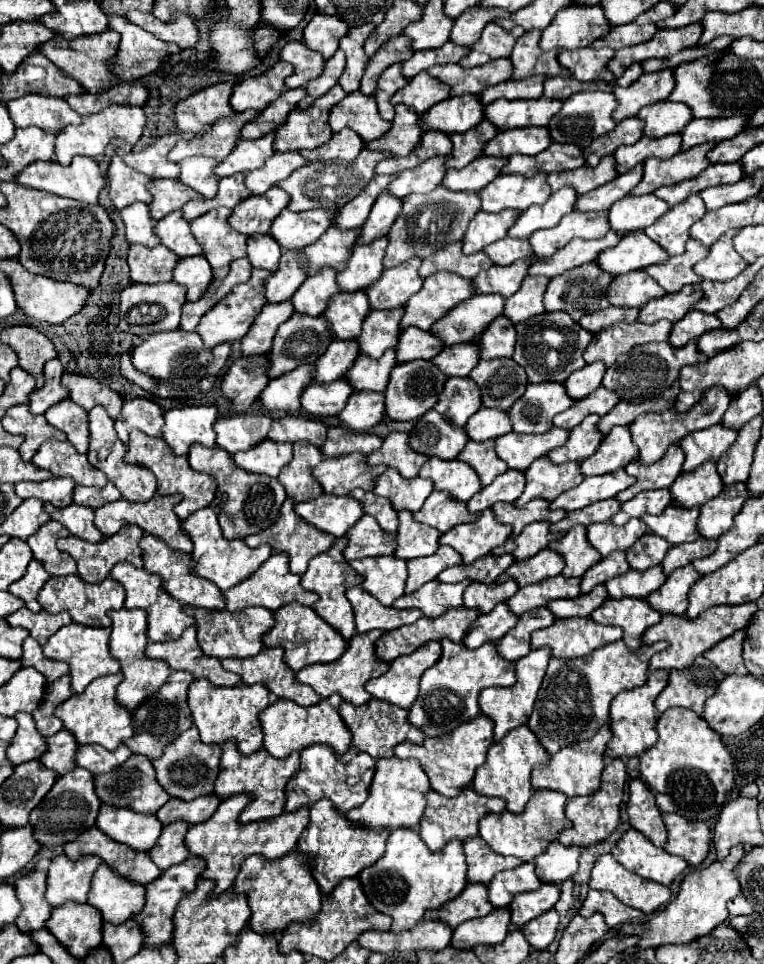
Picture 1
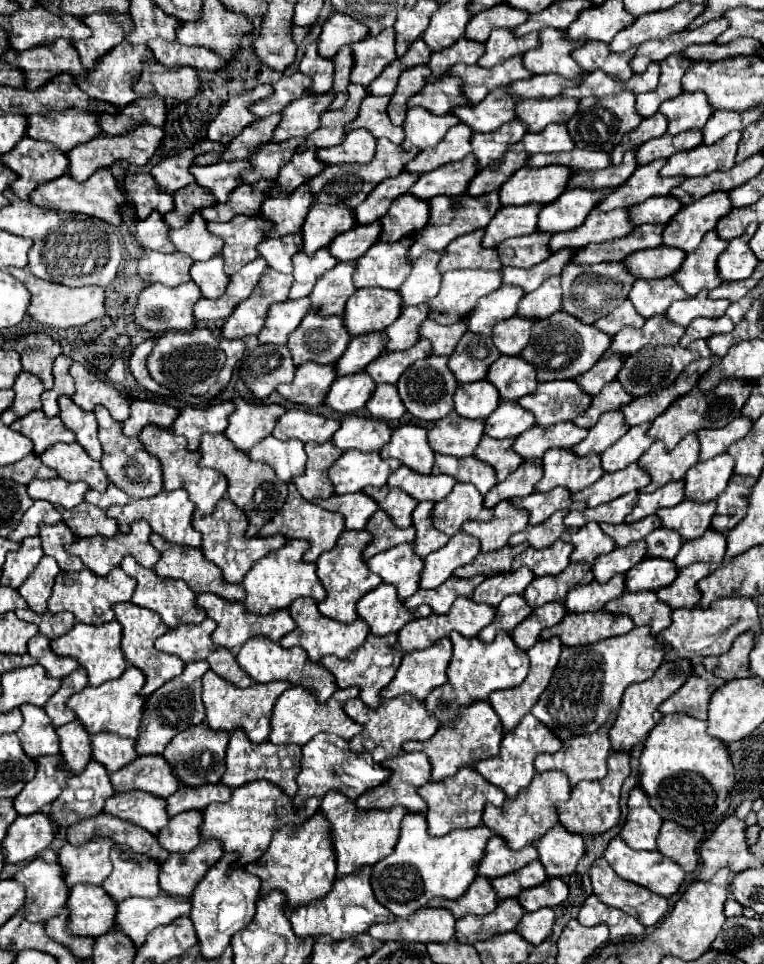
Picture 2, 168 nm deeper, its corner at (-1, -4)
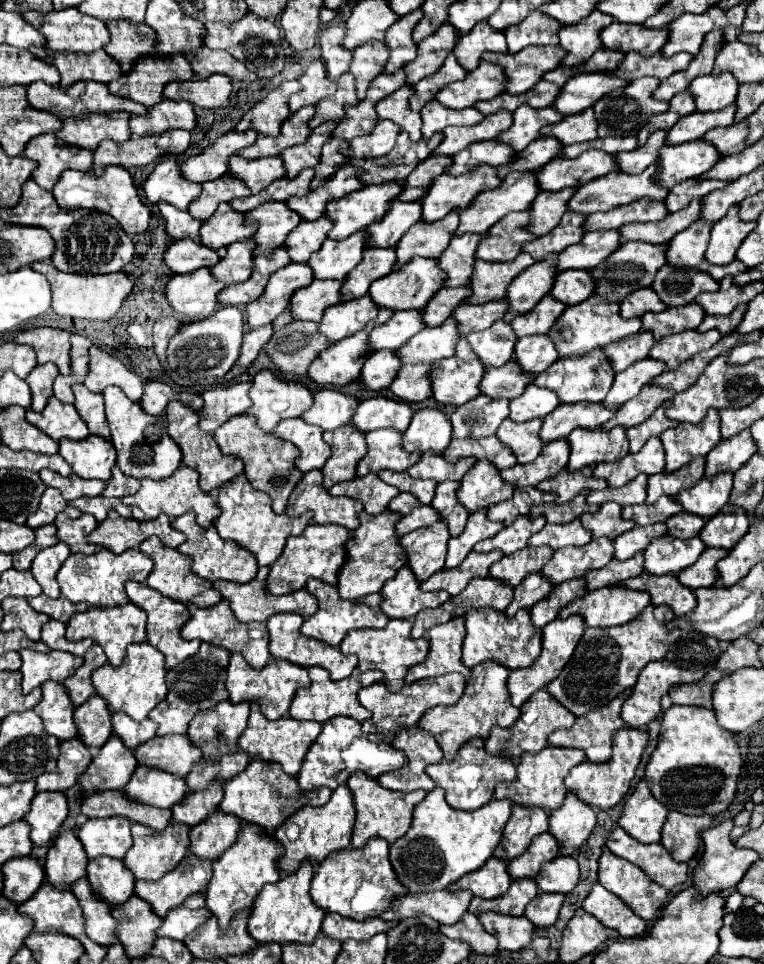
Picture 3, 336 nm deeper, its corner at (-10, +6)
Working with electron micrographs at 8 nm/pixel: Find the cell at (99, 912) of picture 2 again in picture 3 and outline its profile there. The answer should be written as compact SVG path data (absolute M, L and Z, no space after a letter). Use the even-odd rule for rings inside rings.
M108 856L88 862L88 882L96 898L102 898L112 908L124 904L134 896L134 876L122 864Z

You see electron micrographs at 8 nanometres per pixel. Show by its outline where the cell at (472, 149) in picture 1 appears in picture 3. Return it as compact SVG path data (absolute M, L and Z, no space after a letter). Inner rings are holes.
M522 104L514 114L514 122L508 130L500 132L496 136L496 142L508 144L514 152L522 152L532 140L540 136L540 128L546 124L554 124L558 120L558 114L552 110L536 110L526 104Z

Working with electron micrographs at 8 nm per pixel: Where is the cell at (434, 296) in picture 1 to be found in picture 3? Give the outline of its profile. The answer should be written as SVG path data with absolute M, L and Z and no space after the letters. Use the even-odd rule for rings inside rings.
M520 254L512 262L476 260L472 276L470 276L470 284L468 284L472 288L472 296L464 302L466 304L486 304L490 300L502 300L512 278L518 276L522 270L526 270L532 262L534 260L530 254Z

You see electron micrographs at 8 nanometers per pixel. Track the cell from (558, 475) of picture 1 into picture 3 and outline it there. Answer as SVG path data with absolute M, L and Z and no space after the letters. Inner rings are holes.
M622 426L608 432L576 428L576 432L570 432L566 440L570 444L570 460L566 468L572 472L600 462L616 462L628 454L626 428Z

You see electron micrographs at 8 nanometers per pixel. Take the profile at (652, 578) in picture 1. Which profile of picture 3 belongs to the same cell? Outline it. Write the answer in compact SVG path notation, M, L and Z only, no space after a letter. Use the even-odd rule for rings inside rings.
M672 536L656 538L644 550L644 570L650 574L678 574L698 560L704 544L698 536L688 540L676 540Z

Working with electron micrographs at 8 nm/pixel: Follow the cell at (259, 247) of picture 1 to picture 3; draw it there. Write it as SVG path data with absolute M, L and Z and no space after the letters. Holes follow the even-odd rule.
M324 216L314 222L302 220L298 228L288 234L288 242L284 242L284 248L288 250L288 256L292 256L292 262L308 262L308 258L320 250L330 228L332 222Z

